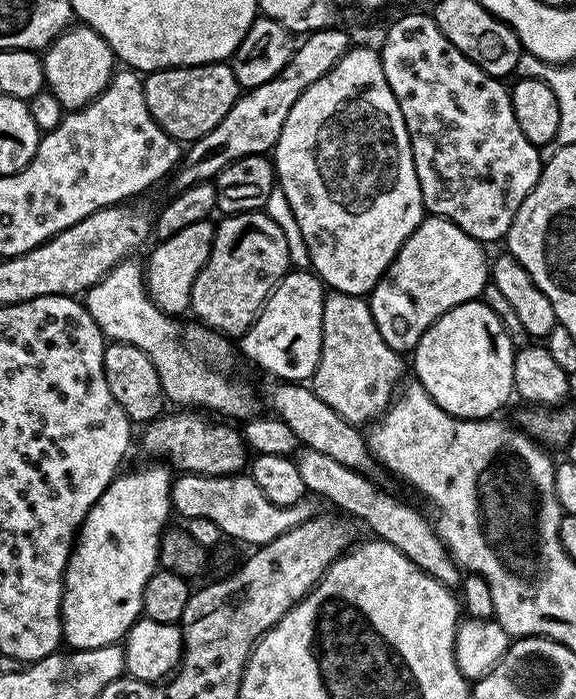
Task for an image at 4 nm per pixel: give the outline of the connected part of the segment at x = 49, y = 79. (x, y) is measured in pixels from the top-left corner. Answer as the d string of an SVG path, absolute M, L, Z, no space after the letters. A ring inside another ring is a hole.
M72 26L61 32L42 52L44 82L47 91L52 92L54 98L58 98L58 102L65 110L85 108L94 98L98 98L98 94L102 94L102 90L112 79L112 73L117 71L118 68L118 61L112 52L112 47L94 29L87 26L76 27Z

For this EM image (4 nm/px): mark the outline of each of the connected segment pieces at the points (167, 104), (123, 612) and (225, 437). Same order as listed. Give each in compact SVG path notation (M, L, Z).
M226 62L162 68L149 73L142 83L143 98L151 116L169 137L182 144L190 144L218 126L218 122L229 113L242 94L232 67Z
M163 463L153 464L156 464L153 468L140 468L137 472L125 471L117 475L102 498L94 502L80 531L76 533L76 543L72 545L72 553L64 571L60 607L60 621L64 631L62 640L69 649L94 650L98 646L120 644L132 625L141 619L144 610L142 594L146 590L146 582L150 582L150 578L158 571L160 538L170 524L168 516L173 515L173 473Z
M176 410L176 413L159 416L151 424L143 429L144 437L141 438L140 444L144 447L144 452L152 458L164 458L168 456L167 463L173 469L181 473L196 472L200 476L235 476L245 471L246 465L250 460L250 449L245 443L243 435L232 428L227 428L224 424L211 424L208 420L203 420L200 416L195 416L192 410Z

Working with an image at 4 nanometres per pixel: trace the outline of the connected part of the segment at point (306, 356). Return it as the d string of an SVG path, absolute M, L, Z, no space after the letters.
M290 270L268 295L256 321L239 337L240 348L280 382L311 381L320 357L325 285L312 270Z

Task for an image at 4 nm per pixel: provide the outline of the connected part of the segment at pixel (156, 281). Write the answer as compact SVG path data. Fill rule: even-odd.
M211 219L199 220L194 226L186 226L178 234L159 241L149 254L148 264L146 260L148 295L166 315L180 318L191 309L194 278L198 278L202 266L206 266L206 258L210 258L215 233L216 224Z

